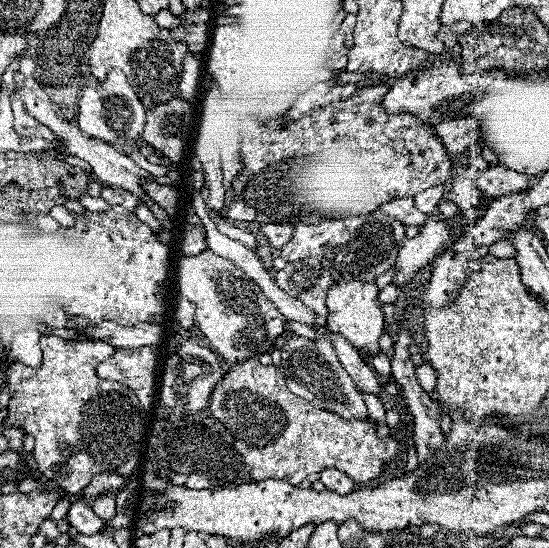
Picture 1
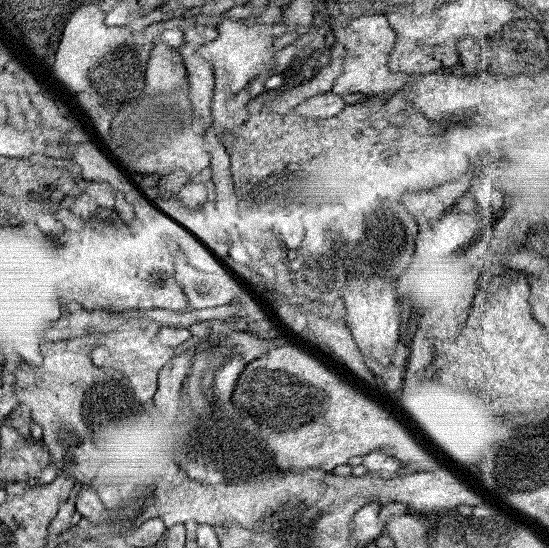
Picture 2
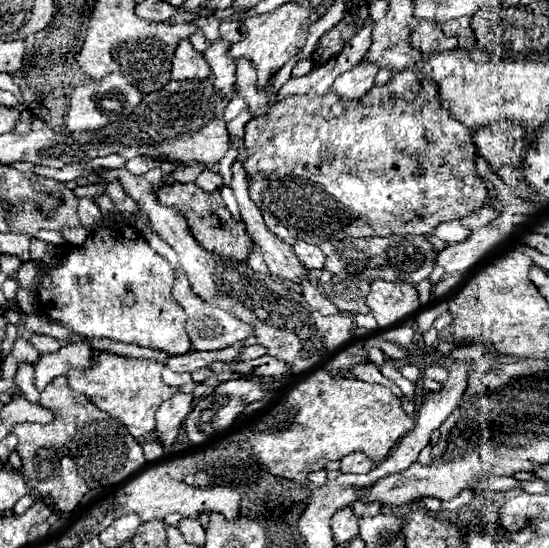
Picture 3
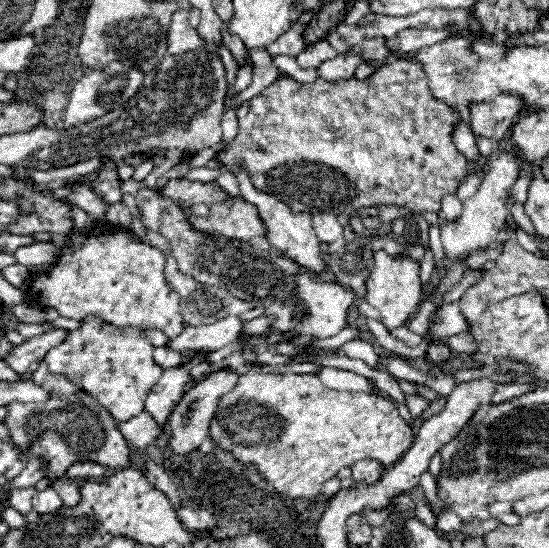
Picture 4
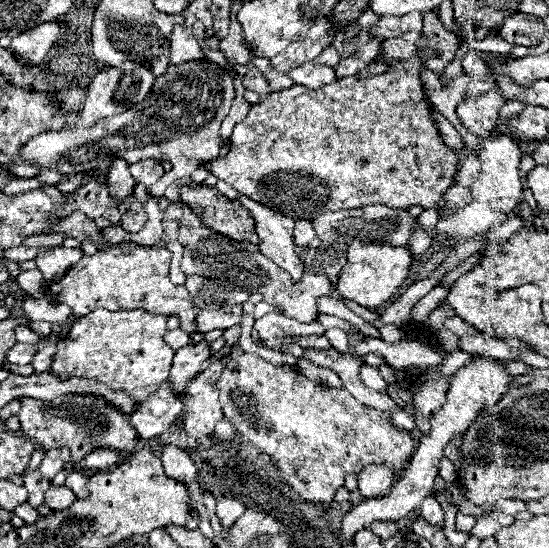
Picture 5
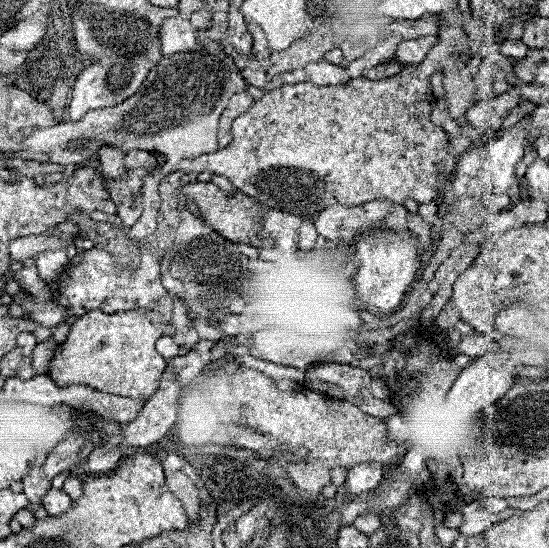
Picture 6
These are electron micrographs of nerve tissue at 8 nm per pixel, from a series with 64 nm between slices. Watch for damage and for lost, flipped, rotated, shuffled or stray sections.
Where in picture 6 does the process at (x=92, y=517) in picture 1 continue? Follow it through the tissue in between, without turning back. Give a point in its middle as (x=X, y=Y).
(x=56, y=501)

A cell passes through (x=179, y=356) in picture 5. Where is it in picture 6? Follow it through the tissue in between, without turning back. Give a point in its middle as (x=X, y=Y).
(x=189, y=368)

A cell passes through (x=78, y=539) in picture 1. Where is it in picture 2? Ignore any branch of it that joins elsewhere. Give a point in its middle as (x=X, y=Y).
(x=120, y=544)

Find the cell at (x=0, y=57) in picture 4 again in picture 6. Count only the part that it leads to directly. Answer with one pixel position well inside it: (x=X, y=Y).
(x=25, y=35)

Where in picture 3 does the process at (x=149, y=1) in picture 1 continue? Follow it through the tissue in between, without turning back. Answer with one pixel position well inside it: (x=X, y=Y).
(x=156, y=9)

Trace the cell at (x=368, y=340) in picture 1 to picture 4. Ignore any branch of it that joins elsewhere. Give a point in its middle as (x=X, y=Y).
(x=395, y=289)

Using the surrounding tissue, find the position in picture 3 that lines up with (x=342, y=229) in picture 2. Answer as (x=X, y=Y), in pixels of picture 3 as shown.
(x=364, y=258)

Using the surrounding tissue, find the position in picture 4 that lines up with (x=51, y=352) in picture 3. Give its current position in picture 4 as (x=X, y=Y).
(x=35, y=337)

